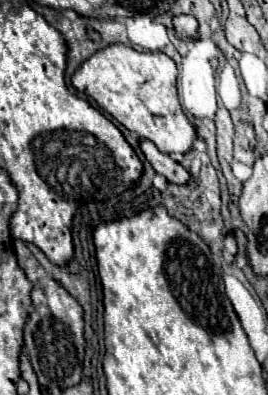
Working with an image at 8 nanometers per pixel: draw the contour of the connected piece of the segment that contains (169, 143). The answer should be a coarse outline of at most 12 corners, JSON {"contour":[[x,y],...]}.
{"contour":[[110,44],[76,90],[160,152],[192,150],[196,128],[164,52]]}

